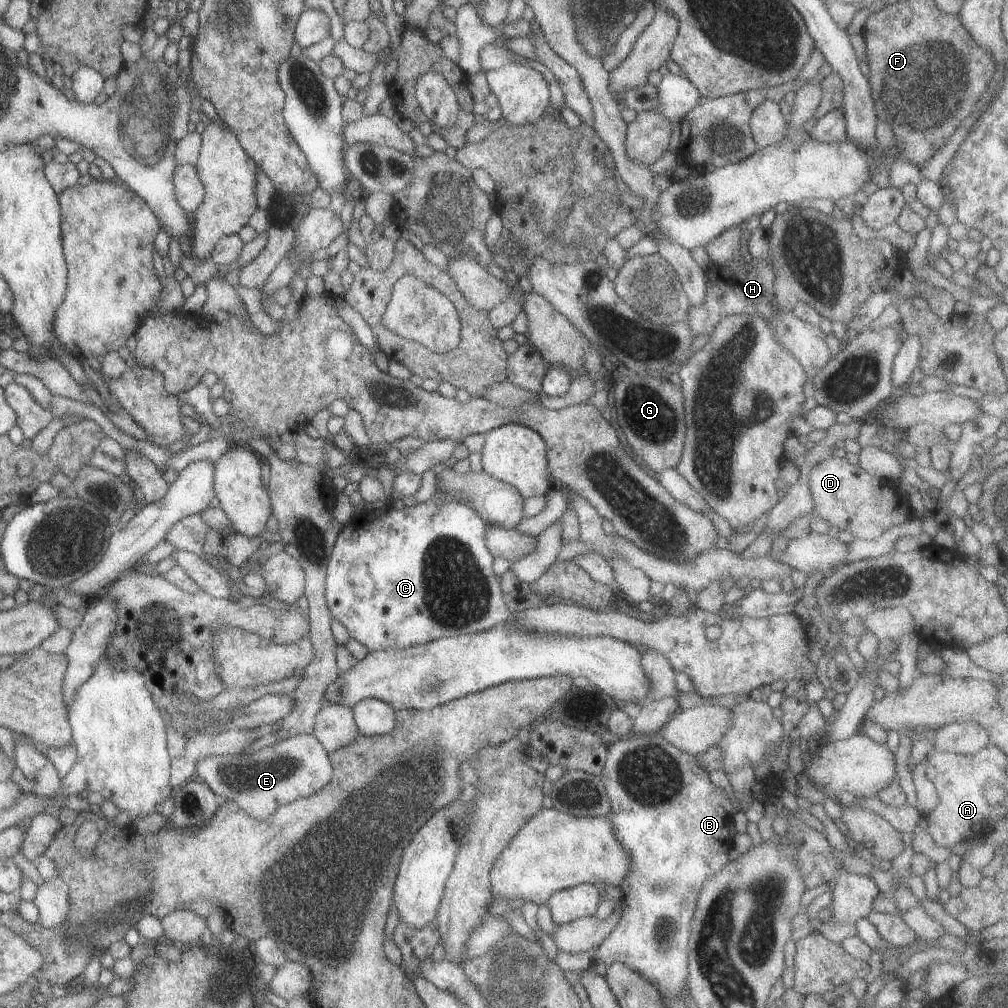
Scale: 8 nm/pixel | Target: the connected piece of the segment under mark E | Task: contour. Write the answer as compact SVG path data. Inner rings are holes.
M298 734L275 740L248 756L209 755L197 760L192 779L204 782L211 792L235 803L255 820L269 818L277 808L323 788L331 778L332 766L326 750L315 737Z

